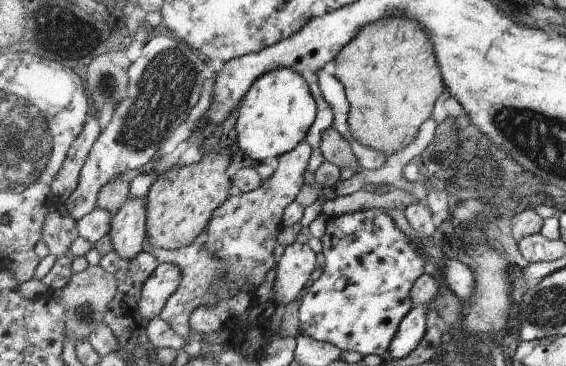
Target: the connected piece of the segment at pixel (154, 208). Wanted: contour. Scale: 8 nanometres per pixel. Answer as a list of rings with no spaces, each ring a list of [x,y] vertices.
[[[211,152],[201,157],[199,163],[176,167],[162,172],[151,187],[148,199],[149,239],[151,244],[163,249],[183,249],[209,229],[212,213],[228,199],[230,177],[226,175],[231,159],[224,153]]]

